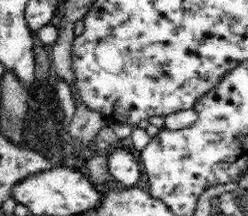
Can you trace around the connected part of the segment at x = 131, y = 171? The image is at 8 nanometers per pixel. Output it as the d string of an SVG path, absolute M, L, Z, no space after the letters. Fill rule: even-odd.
M118 145L111 147L107 153L108 169L117 185L123 187L137 187L140 180L140 165L136 158Z

